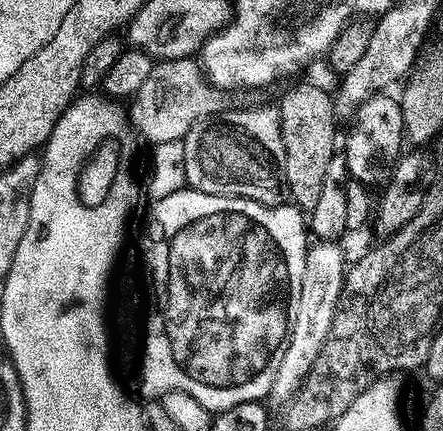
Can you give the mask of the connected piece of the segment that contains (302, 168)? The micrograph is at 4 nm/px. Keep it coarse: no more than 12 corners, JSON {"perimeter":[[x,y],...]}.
{"perimeter":[[298,84],[278,108],[289,199],[316,206],[336,155],[331,93]]}

